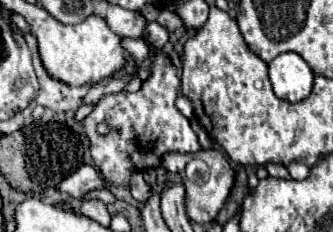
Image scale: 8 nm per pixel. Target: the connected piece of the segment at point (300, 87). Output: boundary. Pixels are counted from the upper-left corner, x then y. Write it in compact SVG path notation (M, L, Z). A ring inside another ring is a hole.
M294 52L276 56L268 64L268 74L270 74L272 90L280 100L300 102L308 98L312 90L314 74L310 72L308 64Z

